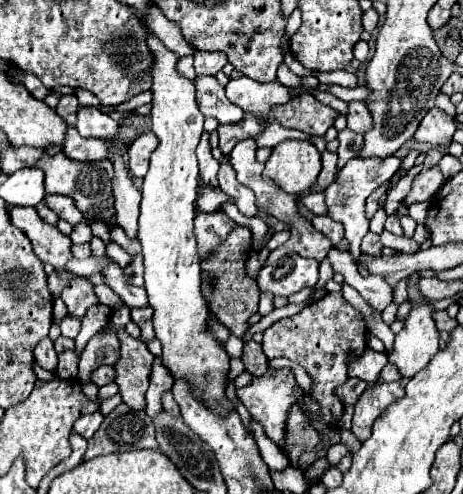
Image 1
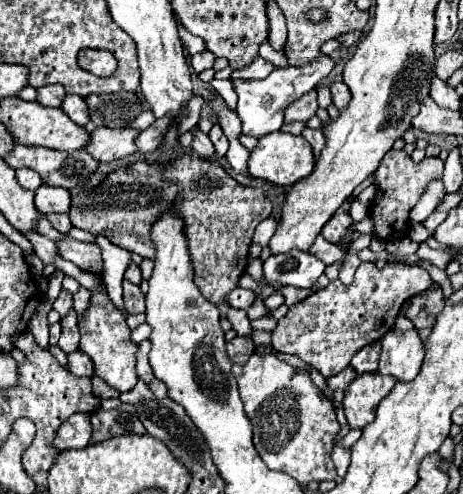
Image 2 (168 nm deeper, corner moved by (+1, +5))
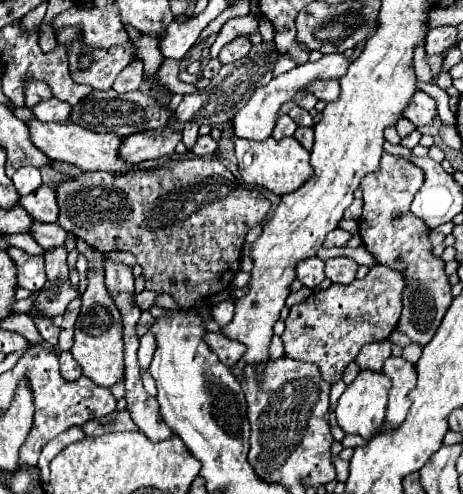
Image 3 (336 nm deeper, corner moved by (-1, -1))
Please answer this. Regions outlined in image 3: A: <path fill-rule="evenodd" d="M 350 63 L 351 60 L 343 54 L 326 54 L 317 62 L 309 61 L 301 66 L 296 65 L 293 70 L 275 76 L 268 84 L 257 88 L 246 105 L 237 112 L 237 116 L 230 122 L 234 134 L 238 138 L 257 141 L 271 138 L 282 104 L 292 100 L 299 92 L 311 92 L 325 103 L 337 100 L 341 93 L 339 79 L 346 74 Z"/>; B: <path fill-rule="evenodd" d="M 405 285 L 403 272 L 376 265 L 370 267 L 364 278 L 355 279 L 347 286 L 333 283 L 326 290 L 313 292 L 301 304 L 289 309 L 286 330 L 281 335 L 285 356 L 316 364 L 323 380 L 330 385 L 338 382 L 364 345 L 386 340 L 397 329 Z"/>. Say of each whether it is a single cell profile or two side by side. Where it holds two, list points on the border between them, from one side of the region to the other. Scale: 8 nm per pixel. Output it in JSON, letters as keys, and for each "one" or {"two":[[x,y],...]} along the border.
{"A":{"two":[[338,79],[316,79],[306,88],[306,91]]},"B":"one"}

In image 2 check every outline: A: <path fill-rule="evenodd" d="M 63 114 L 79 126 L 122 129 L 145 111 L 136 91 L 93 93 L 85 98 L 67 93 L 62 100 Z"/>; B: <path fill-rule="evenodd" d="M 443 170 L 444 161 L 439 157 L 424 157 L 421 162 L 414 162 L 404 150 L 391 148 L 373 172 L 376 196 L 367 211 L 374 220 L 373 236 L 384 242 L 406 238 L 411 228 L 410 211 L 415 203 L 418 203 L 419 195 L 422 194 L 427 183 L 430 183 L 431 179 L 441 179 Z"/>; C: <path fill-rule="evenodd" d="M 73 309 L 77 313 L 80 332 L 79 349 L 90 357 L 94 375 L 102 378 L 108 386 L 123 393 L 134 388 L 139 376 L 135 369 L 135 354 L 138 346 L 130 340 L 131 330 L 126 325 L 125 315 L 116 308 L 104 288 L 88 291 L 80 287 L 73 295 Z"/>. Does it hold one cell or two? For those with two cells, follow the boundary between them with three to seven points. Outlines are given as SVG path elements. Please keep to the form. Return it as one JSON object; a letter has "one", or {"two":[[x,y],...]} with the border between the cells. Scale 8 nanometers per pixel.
{"A":{"two":[[84,98],[86,112],[90,125]]},"B":"one","C":{"two":[[91,291],[88,305],[78,316]]}}

